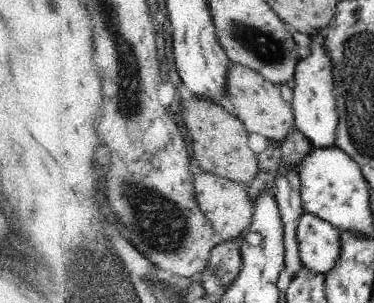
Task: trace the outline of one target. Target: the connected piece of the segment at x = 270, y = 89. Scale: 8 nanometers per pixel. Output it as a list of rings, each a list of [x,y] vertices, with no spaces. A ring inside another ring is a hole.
[[[231,64],[227,82],[227,99],[230,107],[245,122],[247,130],[264,135],[273,142],[285,142],[289,134],[295,130],[296,114],[293,103],[283,98],[280,86],[273,84],[257,70],[245,64]]]

